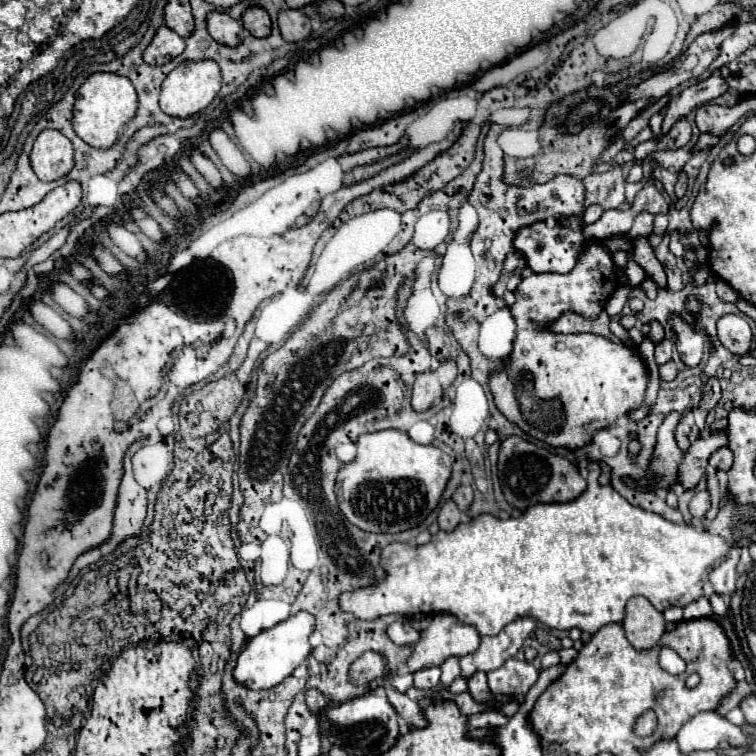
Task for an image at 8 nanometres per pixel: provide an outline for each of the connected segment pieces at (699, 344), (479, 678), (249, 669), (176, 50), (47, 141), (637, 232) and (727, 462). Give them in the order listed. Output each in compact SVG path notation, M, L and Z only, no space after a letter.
M671 315L669 325L675 331L677 337L677 351L681 355L681 361L689 367L699 365L703 351L705 351L705 343L703 343L703 335L697 333L681 315Z
M477 671L475 675L471 675L469 679L469 693L477 699L477 701L495 701L489 693L489 687L487 687L487 679L485 679L485 673L483 671Z
M299 611L291 615L287 621L277 623L275 627L265 629L259 635L251 637L237 657L237 665L233 667L233 679L247 689L271 689L279 685L309 655L311 649L307 641L309 641L309 635L313 633L313 623L315 619L311 613Z
M161 25L159 31L155 33L153 41L143 51L143 61L149 65L163 65L163 63L171 61L173 57L177 57L183 49L185 49L183 37L179 37L169 27Z
M43 129L33 143L29 159L35 175L41 181L55 181L71 171L73 145L63 133L55 129Z
M643 211L637 215L631 231L629 231L633 237L649 237L653 233L653 215Z
M721 447L721 449L717 449L717 451L711 455L709 465L715 467L715 469L723 469L723 471L727 471L727 469L733 465L733 453L729 451L729 447Z

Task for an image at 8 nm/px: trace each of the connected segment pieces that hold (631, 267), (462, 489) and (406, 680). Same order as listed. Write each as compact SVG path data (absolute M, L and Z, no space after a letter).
M629 261L627 269L625 269L625 275L629 277L629 285L637 285L637 283L641 283L641 281L643 281L643 277L645 277L643 269L641 269L635 261Z
M459 485L453 493L453 501L459 505L461 511L467 511L467 507L471 505L473 501L473 489L469 485Z
M403 671L403 673L397 673L393 679L391 679L391 685L397 689L397 691L401 691L401 693L405 693L411 685L413 685L413 675L409 673L409 671Z

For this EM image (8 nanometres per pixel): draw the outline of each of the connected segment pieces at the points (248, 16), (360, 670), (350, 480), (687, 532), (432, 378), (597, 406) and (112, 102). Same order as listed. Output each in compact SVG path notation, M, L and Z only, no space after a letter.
M247 7L241 21L253 37L267 37L271 33L271 19L263 7Z
M373 651L361 655L361 657L351 665L351 671L349 671L351 681L361 683L361 685L369 683L371 679L381 677L383 673L385 673L385 661L383 661L383 657L381 657L379 653L373 653Z
M399 429L359 435L357 455L337 475L339 509L359 529L399 533L417 527L437 507L451 475L451 457L435 445L419 445Z
M595 461L587 463L587 471L589 471L589 477L587 477L589 479L589 491L581 493L581 497L577 497L577 499L573 499L569 503L533 505L533 507L525 509L519 519L511 517L511 519L505 519L505 521L499 519L499 517L481 513L481 515L473 517L469 523L459 523L453 531L439 531L425 545L399 543L399 541L389 543L381 551L381 567L385 571L385 577L381 581L375 581L373 585L341 593L339 609L345 611L345 613L353 613L355 617L359 617L363 621L375 621L375 619L385 617L385 615L401 615L401 617L413 619L415 615L439 615L439 613L447 613L449 615L451 613L451 615L455 615L459 619L459 623L473 625L479 631L479 635L497 635L507 623L511 623L511 621L515 621L519 617L535 617L537 621L541 621L541 623L545 623L547 627L553 627L553 629L573 629L573 627L577 627L577 629L587 631L587 633L597 633L597 629L607 625L607 623L621 623L623 621L625 603L627 603L627 599L631 599L635 595L647 597L651 601L651 605L655 609L659 609L659 611L663 611L665 607L671 607L671 605L685 607L691 601L699 599L703 595L703 587L707 583L709 571L715 569L725 559L725 553L733 545L739 545L739 543L727 543L723 537L711 535L711 533L707 533L703 529L695 529L693 525L671 523L671 521L663 519L657 513L651 513L651 511L645 511L641 507L631 505L627 499L623 499L619 493L615 493L613 487L601 487L597 483L597 477L599 477L601 469L599 469L599 465Z
M441 361L437 369L431 373L421 373L415 379L413 385L413 409L415 411L425 411L431 407L431 403L443 395L443 391L455 381L457 375L457 365L455 361Z
M587 241L579 253L579 263L569 273L531 273L521 279L515 289L515 303L511 305L511 315L517 323L517 335L513 341L513 353L503 375L493 379L509 379L507 385L489 385L495 397L497 409L515 425L519 425L527 435L545 441L553 447L583 447L591 441L593 431L605 429L617 421L617 417L641 407L647 389L647 369L639 355L635 355L623 343L611 343L599 335L555 335L547 331L551 319L559 319L563 311L575 311L587 319L595 319L605 303L619 287L619 277L611 253L601 241Z
M99 71L89 75L77 91L73 103L73 129L87 145L107 149L115 143L121 127L129 119L133 119L135 111L137 111L137 93L131 81L117 73Z

